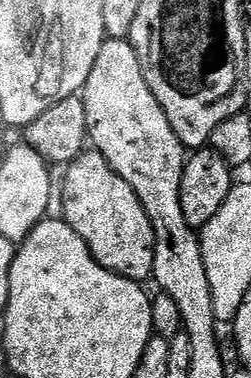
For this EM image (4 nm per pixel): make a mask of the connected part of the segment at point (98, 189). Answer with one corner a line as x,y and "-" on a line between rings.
88,148
75,158
66,167
67,175
63,178
63,214
62,221
67,222
73,228
73,232
77,232
77,236
81,236
81,240
85,240
85,244
89,248
89,252
97,260
97,264
101,264
101,268
105,268
109,272
113,272
117,276
127,278
130,282
146,283
153,275
153,256
155,255
155,237
153,236
153,224
149,224
149,216
145,212
145,208
141,204
141,200
137,196
137,192
133,192
133,188
129,188
129,184
125,184
125,180
121,180
121,176
109,164
109,160
105,160
105,156
100,154
94,148

